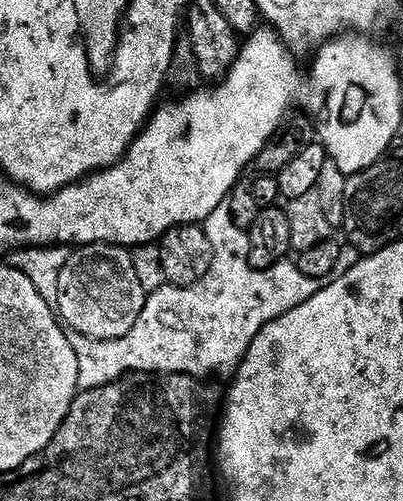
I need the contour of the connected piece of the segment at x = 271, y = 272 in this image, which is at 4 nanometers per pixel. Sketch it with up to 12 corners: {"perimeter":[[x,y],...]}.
{"perimeter":[[227,202],[202,224],[213,265],[148,294],[120,339],[72,334],[80,391],[132,373],[234,376],[253,337],[325,278],[258,271]]}

